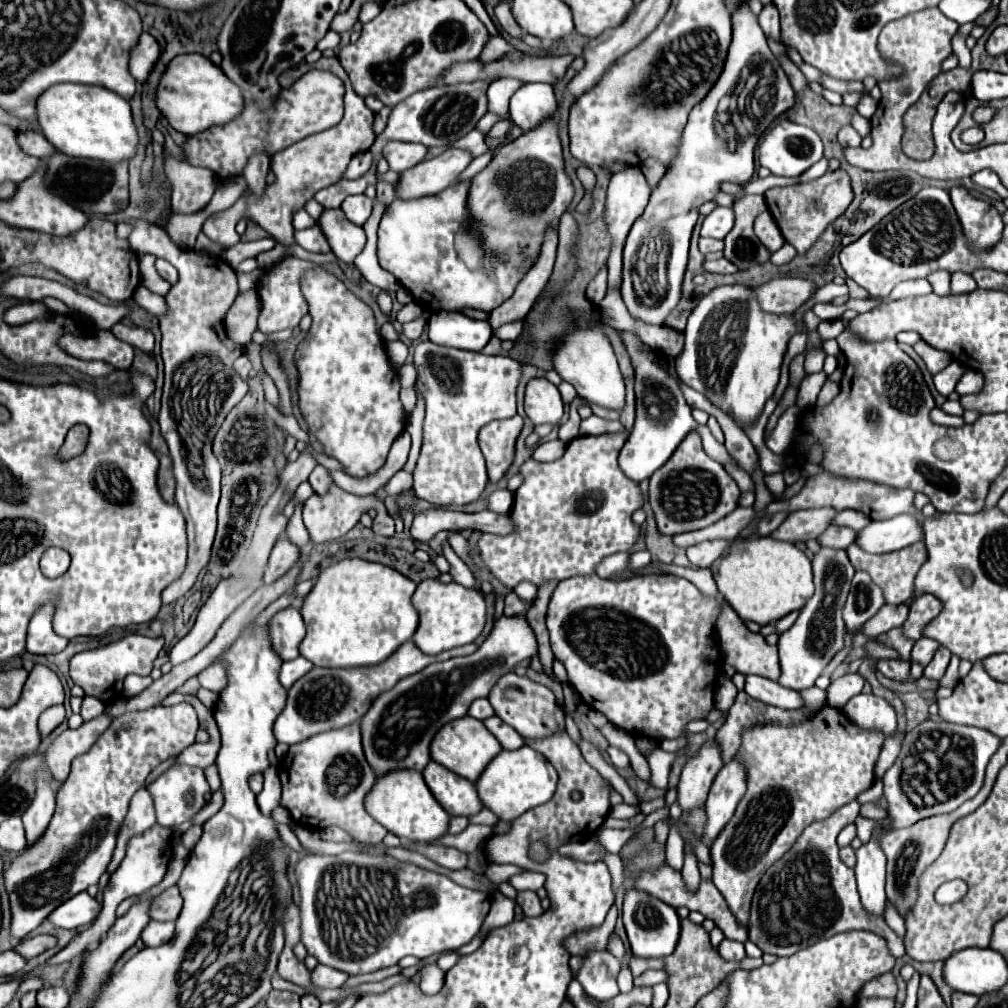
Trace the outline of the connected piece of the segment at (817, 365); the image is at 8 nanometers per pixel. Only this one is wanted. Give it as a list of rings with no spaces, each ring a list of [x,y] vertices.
[[[822,348],[809,351],[804,362],[804,371],[806,374],[813,374],[823,370],[823,364],[826,354]]]

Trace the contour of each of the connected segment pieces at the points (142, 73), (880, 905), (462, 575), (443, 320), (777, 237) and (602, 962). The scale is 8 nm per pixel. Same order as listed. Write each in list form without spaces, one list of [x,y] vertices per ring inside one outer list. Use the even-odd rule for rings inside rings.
[[[142,33],[138,45],[132,49],[130,55],[130,75],[138,81],[138,83],[146,83],[156,61],[160,57],[160,47],[156,43],[156,39],[150,33]]]
[[[870,839],[856,851],[856,881],[862,905],[868,913],[882,917],[886,911],[886,893],[884,893],[884,877],[886,877],[886,857],[876,843]]]
[[[446,542],[443,546],[443,555],[446,559],[448,559],[448,563],[450,563],[450,575],[452,575],[454,583],[474,587],[474,583],[476,583],[474,575],[470,573],[468,565],[466,565],[466,563],[464,563],[464,561],[462,561],[456,553],[454,553],[454,550],[448,542]]]
[[[434,311],[430,317],[430,341],[464,351],[482,351],[492,337],[488,321],[470,319],[456,311]]]
[[[768,209],[762,211],[762,213],[756,217],[756,221],[754,221],[754,233],[758,235],[758,239],[760,239],[772,253],[778,251],[778,249],[784,245],[784,237],[782,237],[782,233],[780,233],[780,229],[778,229],[778,225],[776,225],[776,221],[774,221],[774,217],[770,215]]]
[[[592,949],[582,957],[582,965],[576,973],[576,979],[592,999],[606,1001],[620,993],[616,983],[620,969],[622,963],[608,949]]]

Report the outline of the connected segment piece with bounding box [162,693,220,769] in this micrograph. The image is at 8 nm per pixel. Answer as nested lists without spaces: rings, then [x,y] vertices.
[[[172,693],[168,699],[162,701],[162,705],[174,705],[174,703],[182,703],[182,701],[188,701],[196,713],[198,713],[198,719],[202,725],[206,725],[206,731],[210,735],[210,741],[206,743],[194,743],[190,745],[188,749],[184,749],[178,759],[176,759],[176,765],[188,765],[188,767],[200,767],[200,769],[206,769],[210,765],[214,765],[216,761],[216,755],[220,751],[220,733],[218,733],[218,727],[216,727],[216,721],[212,717],[212,711],[206,709],[198,697],[194,695],[184,695],[184,693]]]

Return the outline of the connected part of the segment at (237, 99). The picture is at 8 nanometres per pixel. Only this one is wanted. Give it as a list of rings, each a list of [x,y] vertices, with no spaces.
[[[196,53],[178,55],[170,61],[160,81],[156,105],[160,107],[160,111],[166,115],[166,119],[176,131],[192,137],[210,127],[226,125],[236,117],[240,117],[240,113],[244,111],[244,93],[208,57]]]

